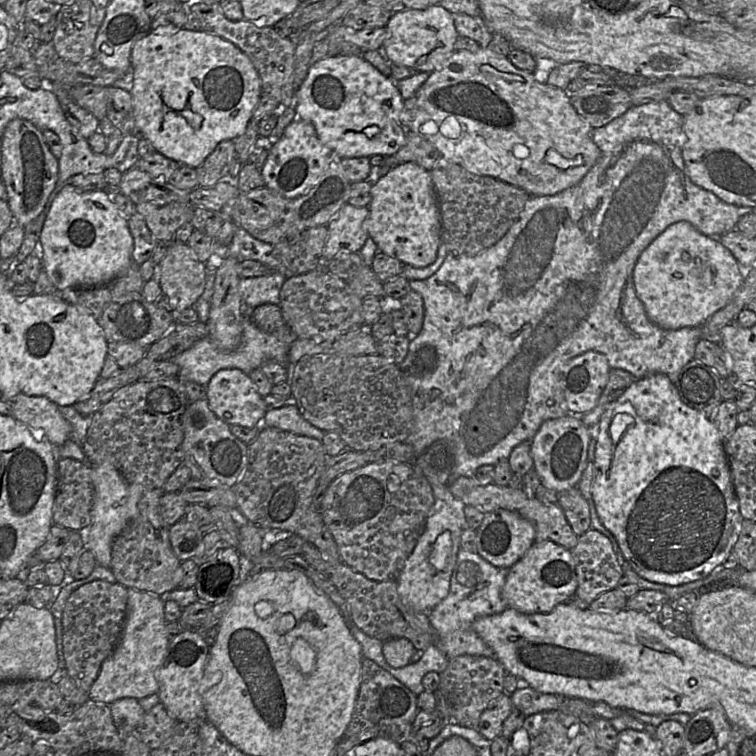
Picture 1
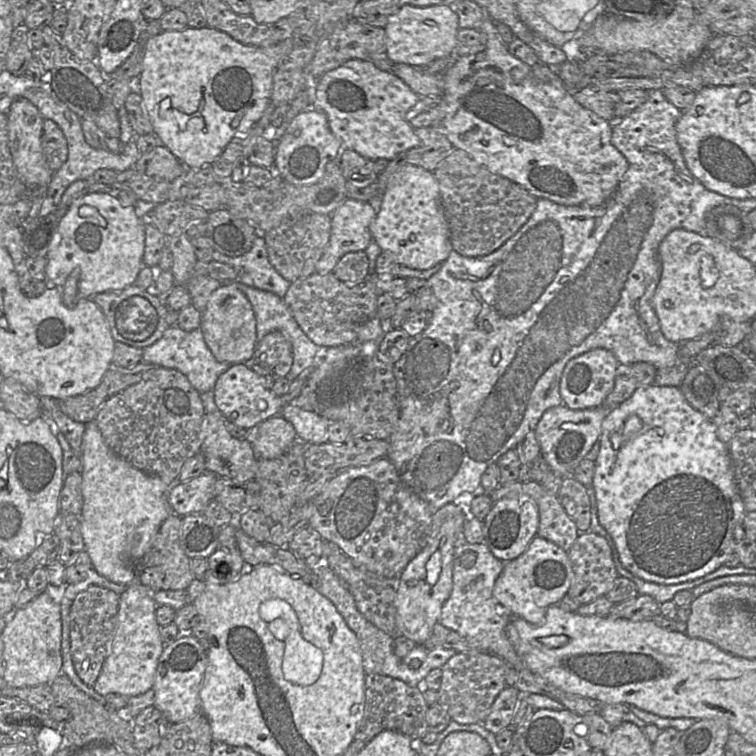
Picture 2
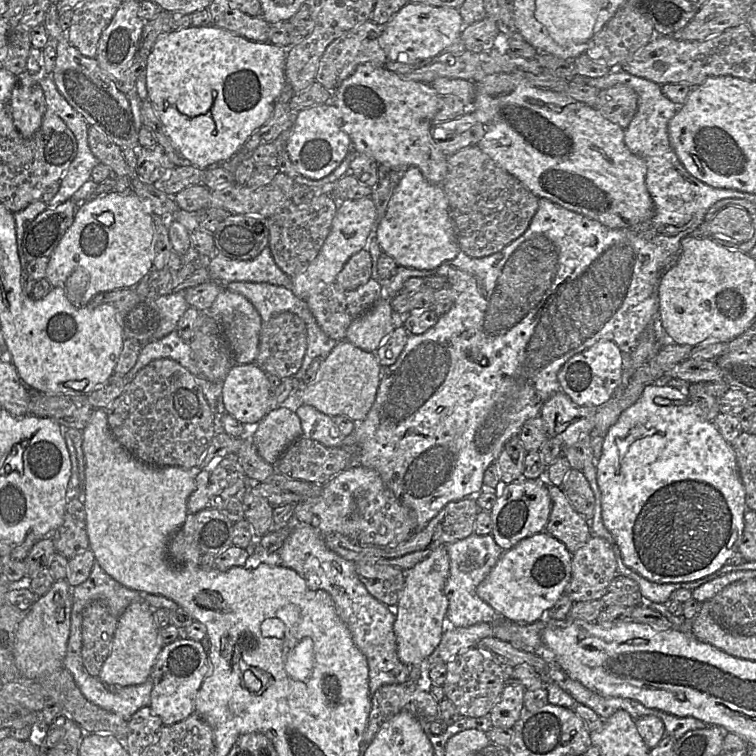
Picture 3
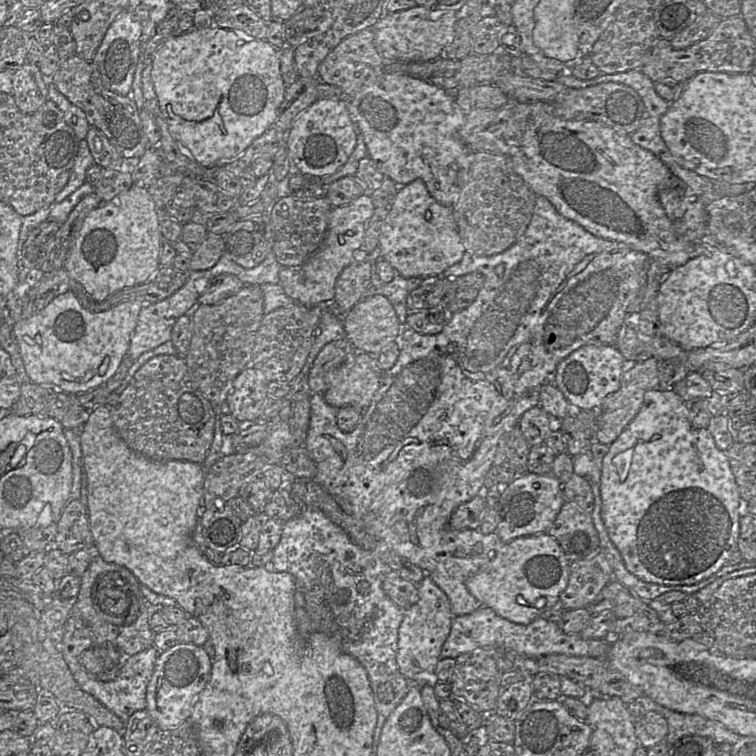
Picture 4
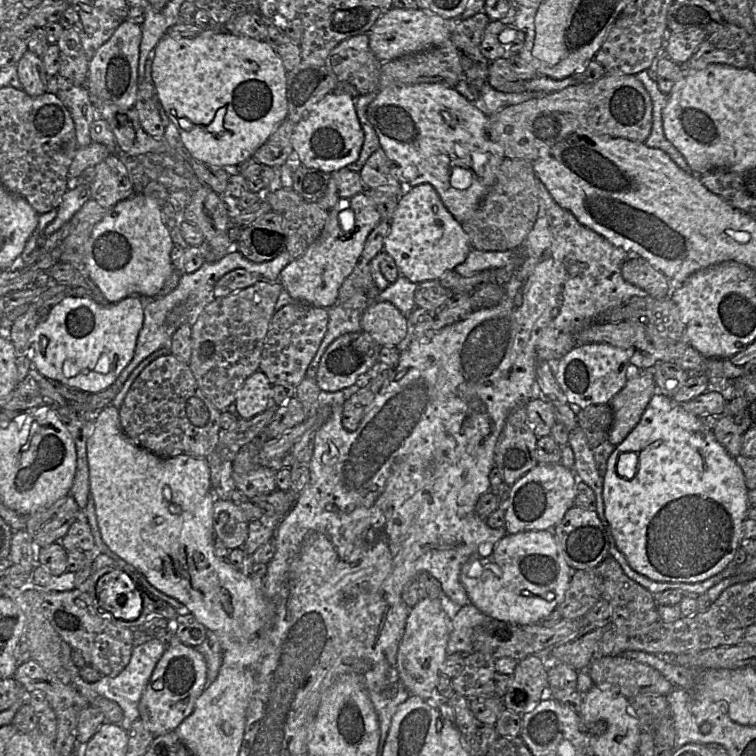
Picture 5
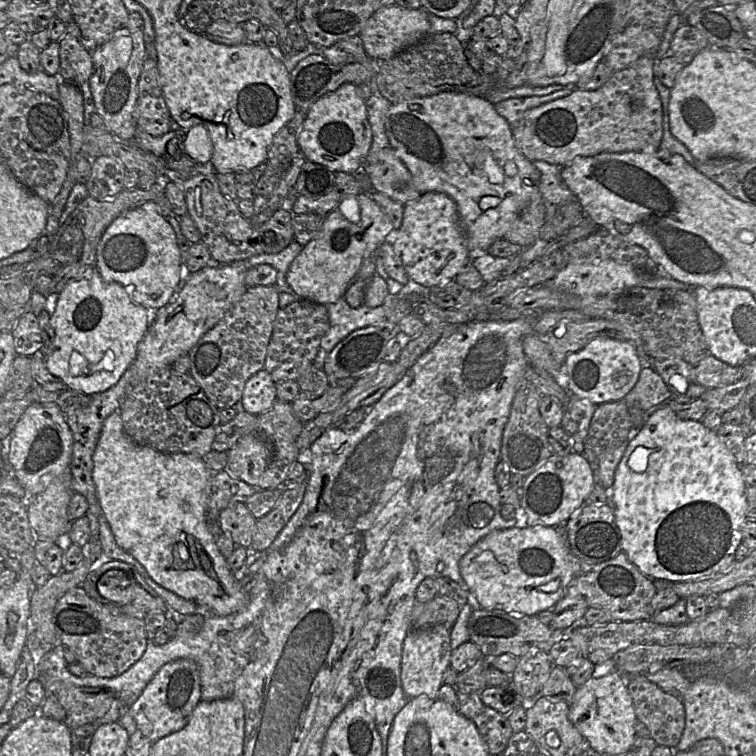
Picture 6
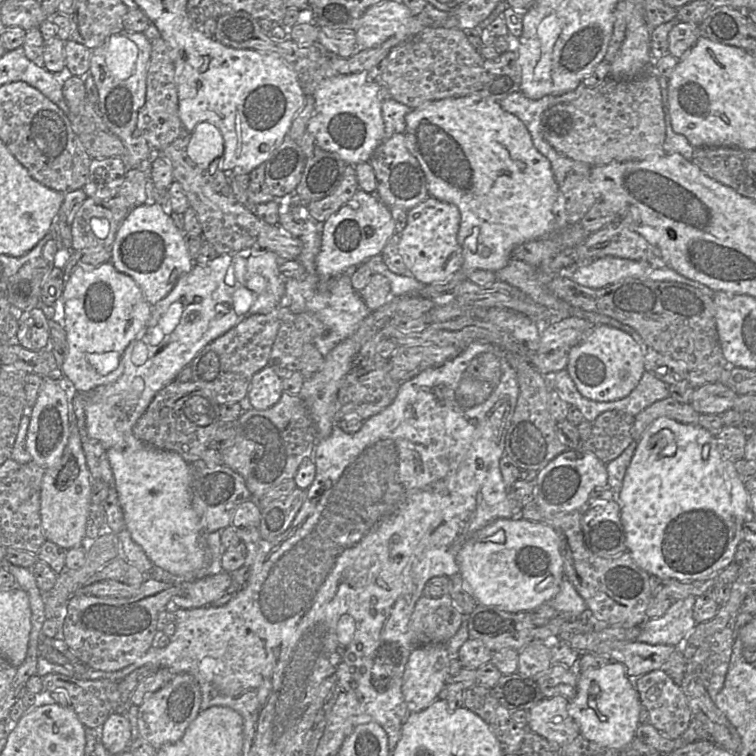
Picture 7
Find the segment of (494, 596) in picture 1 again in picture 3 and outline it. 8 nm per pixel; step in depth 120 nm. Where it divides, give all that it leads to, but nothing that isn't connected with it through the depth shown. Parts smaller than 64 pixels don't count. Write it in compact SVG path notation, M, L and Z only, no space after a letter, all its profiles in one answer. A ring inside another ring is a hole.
M472 533L462 540L447 544L446 549L450 561L449 575L444 586L444 593L449 602L447 626L469 627L481 622L494 623L503 620L504 617L483 601L476 592L477 586L487 577L504 553L493 536Z

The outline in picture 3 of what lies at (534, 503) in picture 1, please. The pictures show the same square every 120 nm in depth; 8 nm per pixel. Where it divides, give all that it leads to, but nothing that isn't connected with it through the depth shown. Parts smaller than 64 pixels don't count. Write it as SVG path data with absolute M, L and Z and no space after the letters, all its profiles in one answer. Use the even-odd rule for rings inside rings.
M547 485L552 507L544 532L560 542L571 553L575 553L594 536L590 522L586 521L570 504L560 487Z

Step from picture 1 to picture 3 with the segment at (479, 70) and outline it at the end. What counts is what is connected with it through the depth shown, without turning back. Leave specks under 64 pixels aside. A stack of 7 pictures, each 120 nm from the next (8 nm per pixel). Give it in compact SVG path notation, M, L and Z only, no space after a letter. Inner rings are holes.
M512 74L488 75L475 82L475 87L471 112L486 130L478 147L536 197L548 199L612 229L635 228L651 218L653 201L645 184L646 163L628 149L622 127L561 90L538 88Z

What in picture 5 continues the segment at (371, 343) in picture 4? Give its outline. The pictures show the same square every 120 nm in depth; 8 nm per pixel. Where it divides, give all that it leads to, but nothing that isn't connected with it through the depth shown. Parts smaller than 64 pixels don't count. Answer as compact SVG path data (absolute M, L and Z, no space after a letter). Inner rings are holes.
M388 301L367 306L361 316L361 327L380 346L397 346L412 332L408 319Z

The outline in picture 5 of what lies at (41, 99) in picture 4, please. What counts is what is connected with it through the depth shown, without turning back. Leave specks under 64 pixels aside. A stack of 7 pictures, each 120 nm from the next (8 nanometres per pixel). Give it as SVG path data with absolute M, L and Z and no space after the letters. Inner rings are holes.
M27 50L17 64L18 78L22 89L30 96L36 97L46 93L47 80L42 57Z

